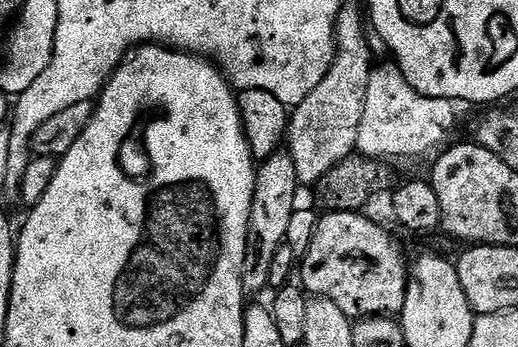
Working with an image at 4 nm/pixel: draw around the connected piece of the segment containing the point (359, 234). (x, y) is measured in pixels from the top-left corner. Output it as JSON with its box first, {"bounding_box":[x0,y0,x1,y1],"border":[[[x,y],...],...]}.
{"bounding_box":[298,211,409,318],"border":[[[325,211],[319,217],[312,240],[306,244],[308,253],[303,253],[298,268],[298,280],[309,297],[329,300],[346,315],[353,318],[399,314],[404,310],[408,289],[409,261],[404,261],[400,244],[380,224],[360,212]]]}

